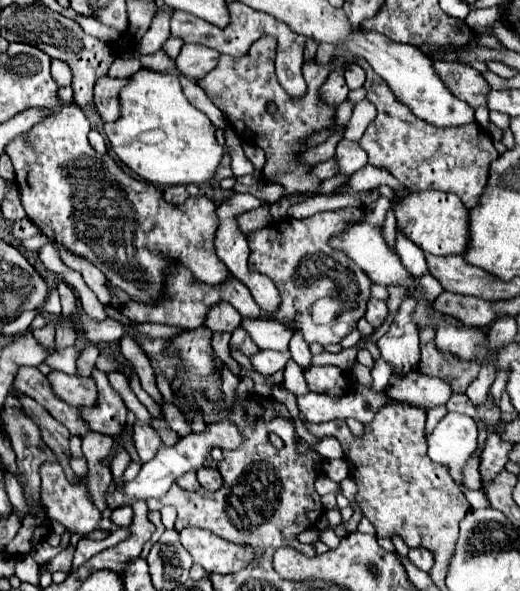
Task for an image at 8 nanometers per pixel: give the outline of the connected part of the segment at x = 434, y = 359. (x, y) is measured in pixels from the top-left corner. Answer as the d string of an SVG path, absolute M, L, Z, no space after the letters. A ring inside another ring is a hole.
M436 314L436 320L426 324L426 330L420 330L420 372L428 376L438 376L446 380L454 392L464 394L466 388L476 378L476 360L460 360L452 354L438 352L434 344L434 322L440 322L442 314Z

